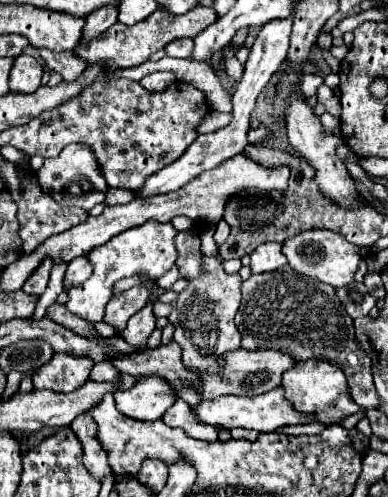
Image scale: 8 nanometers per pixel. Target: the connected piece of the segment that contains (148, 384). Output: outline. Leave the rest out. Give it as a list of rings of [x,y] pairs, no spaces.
[[[160,376],[142,378],[134,388],[114,394],[116,408],[124,416],[142,422],[162,418],[164,410],[170,408],[174,400],[176,398],[170,394],[170,384]]]

